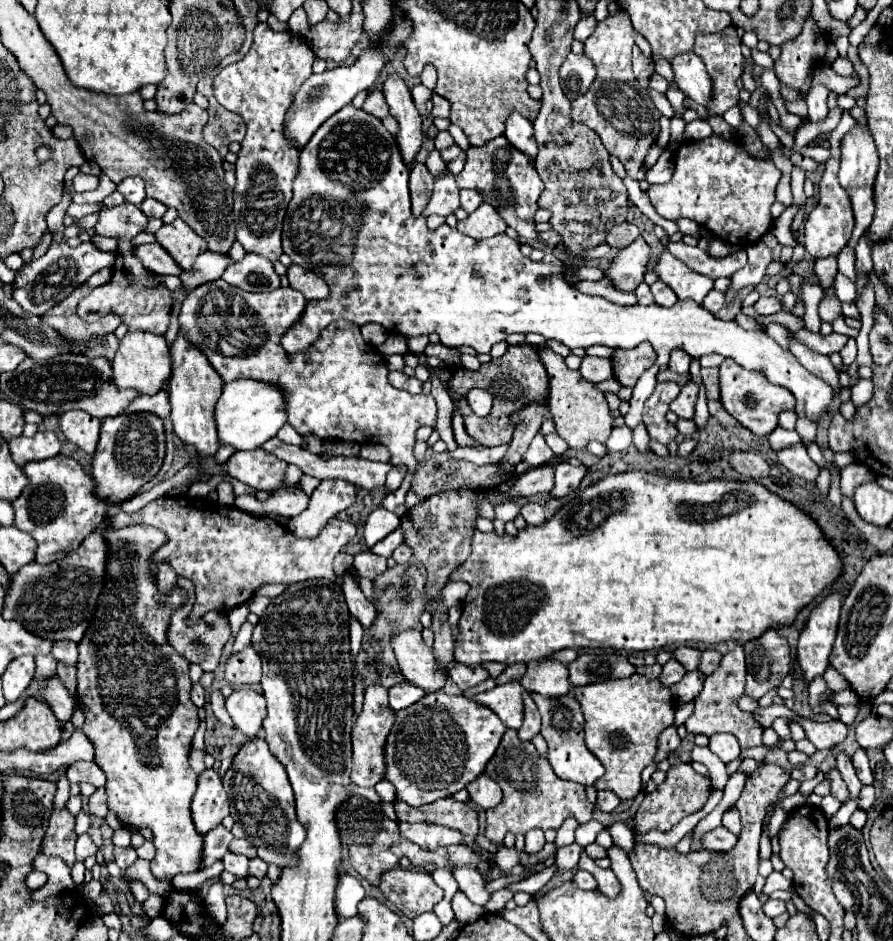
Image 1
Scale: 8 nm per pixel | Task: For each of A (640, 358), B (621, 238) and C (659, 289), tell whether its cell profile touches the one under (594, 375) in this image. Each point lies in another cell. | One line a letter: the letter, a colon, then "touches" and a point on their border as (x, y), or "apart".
A: touches (611, 367)
B: apart
C: apart

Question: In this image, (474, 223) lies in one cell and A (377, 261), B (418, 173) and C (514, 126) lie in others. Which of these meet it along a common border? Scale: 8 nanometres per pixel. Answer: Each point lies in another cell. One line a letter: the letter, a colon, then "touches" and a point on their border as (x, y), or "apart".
A: touches (475, 238)
B: apart
C: apart

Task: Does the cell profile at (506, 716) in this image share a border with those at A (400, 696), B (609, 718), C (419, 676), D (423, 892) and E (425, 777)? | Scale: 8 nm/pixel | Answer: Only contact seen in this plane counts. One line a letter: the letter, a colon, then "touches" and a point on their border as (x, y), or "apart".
A: apart
B: apart
C: apart
D: apart
E: touches (491, 711)

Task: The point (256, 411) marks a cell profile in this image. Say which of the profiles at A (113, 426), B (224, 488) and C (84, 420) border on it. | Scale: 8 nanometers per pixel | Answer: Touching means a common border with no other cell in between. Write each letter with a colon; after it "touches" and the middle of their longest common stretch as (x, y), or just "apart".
A: apart
B: apart
C: apart

